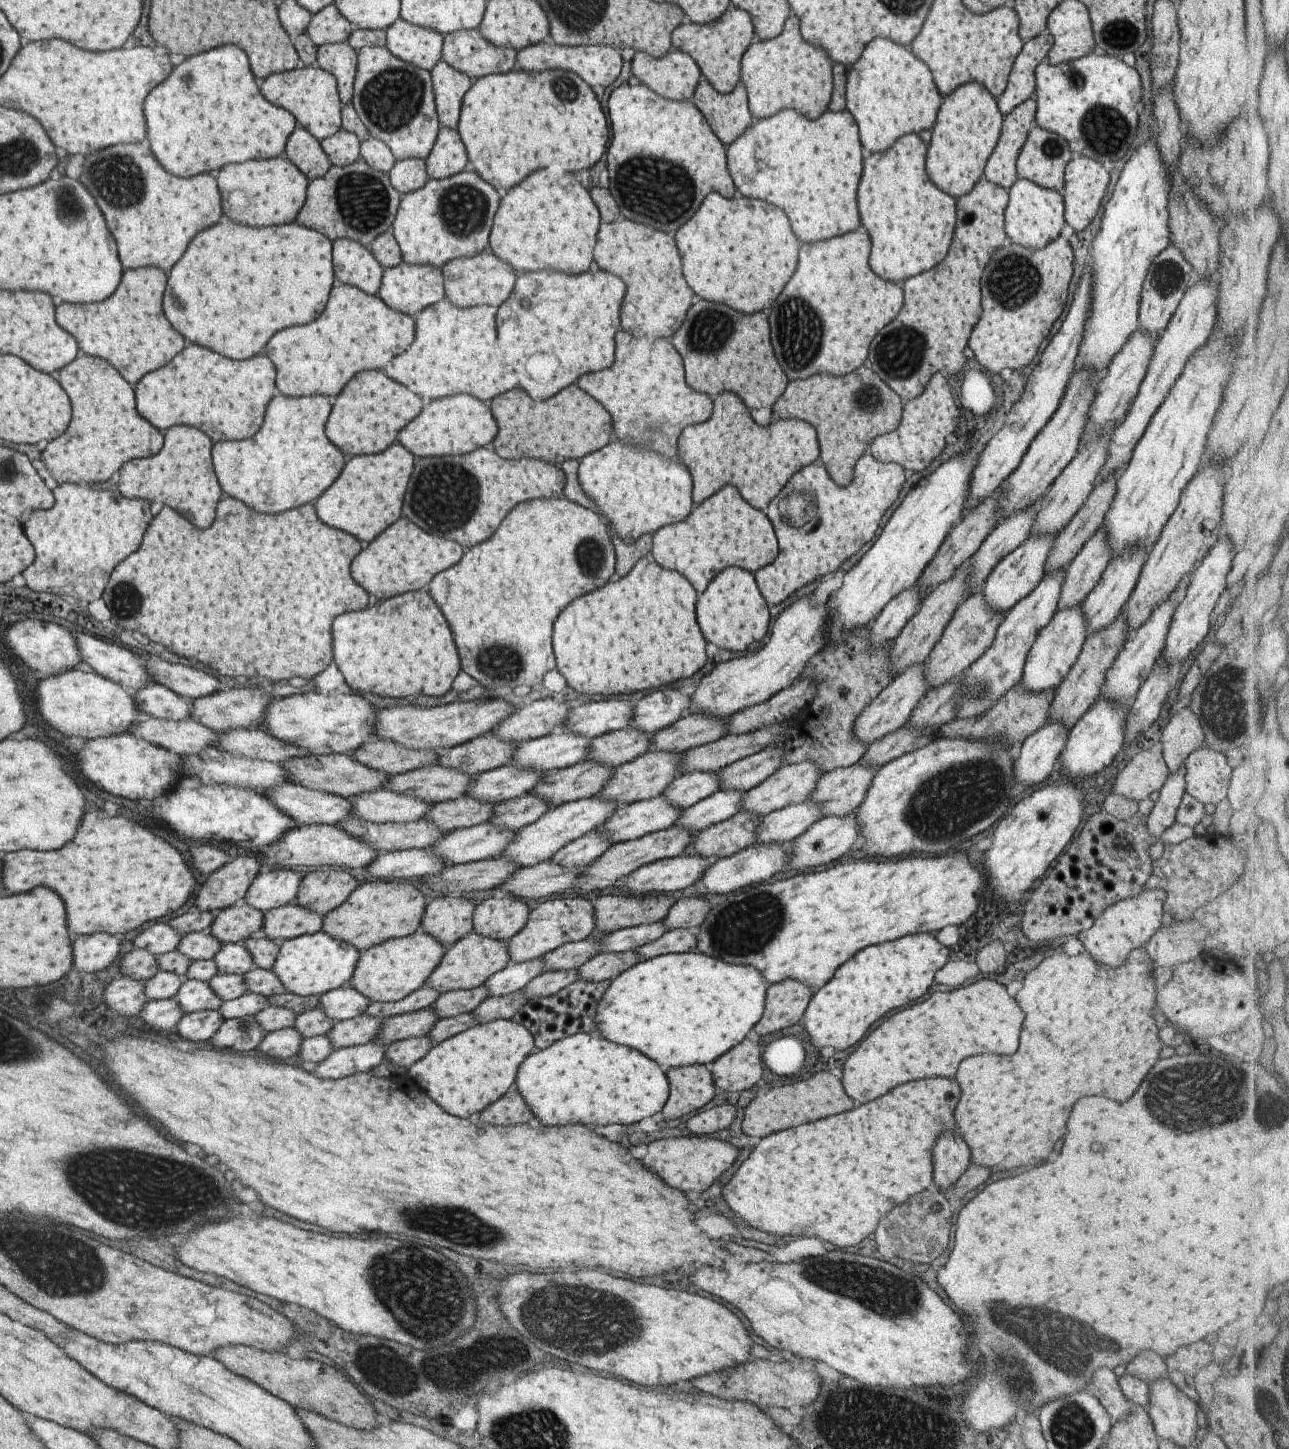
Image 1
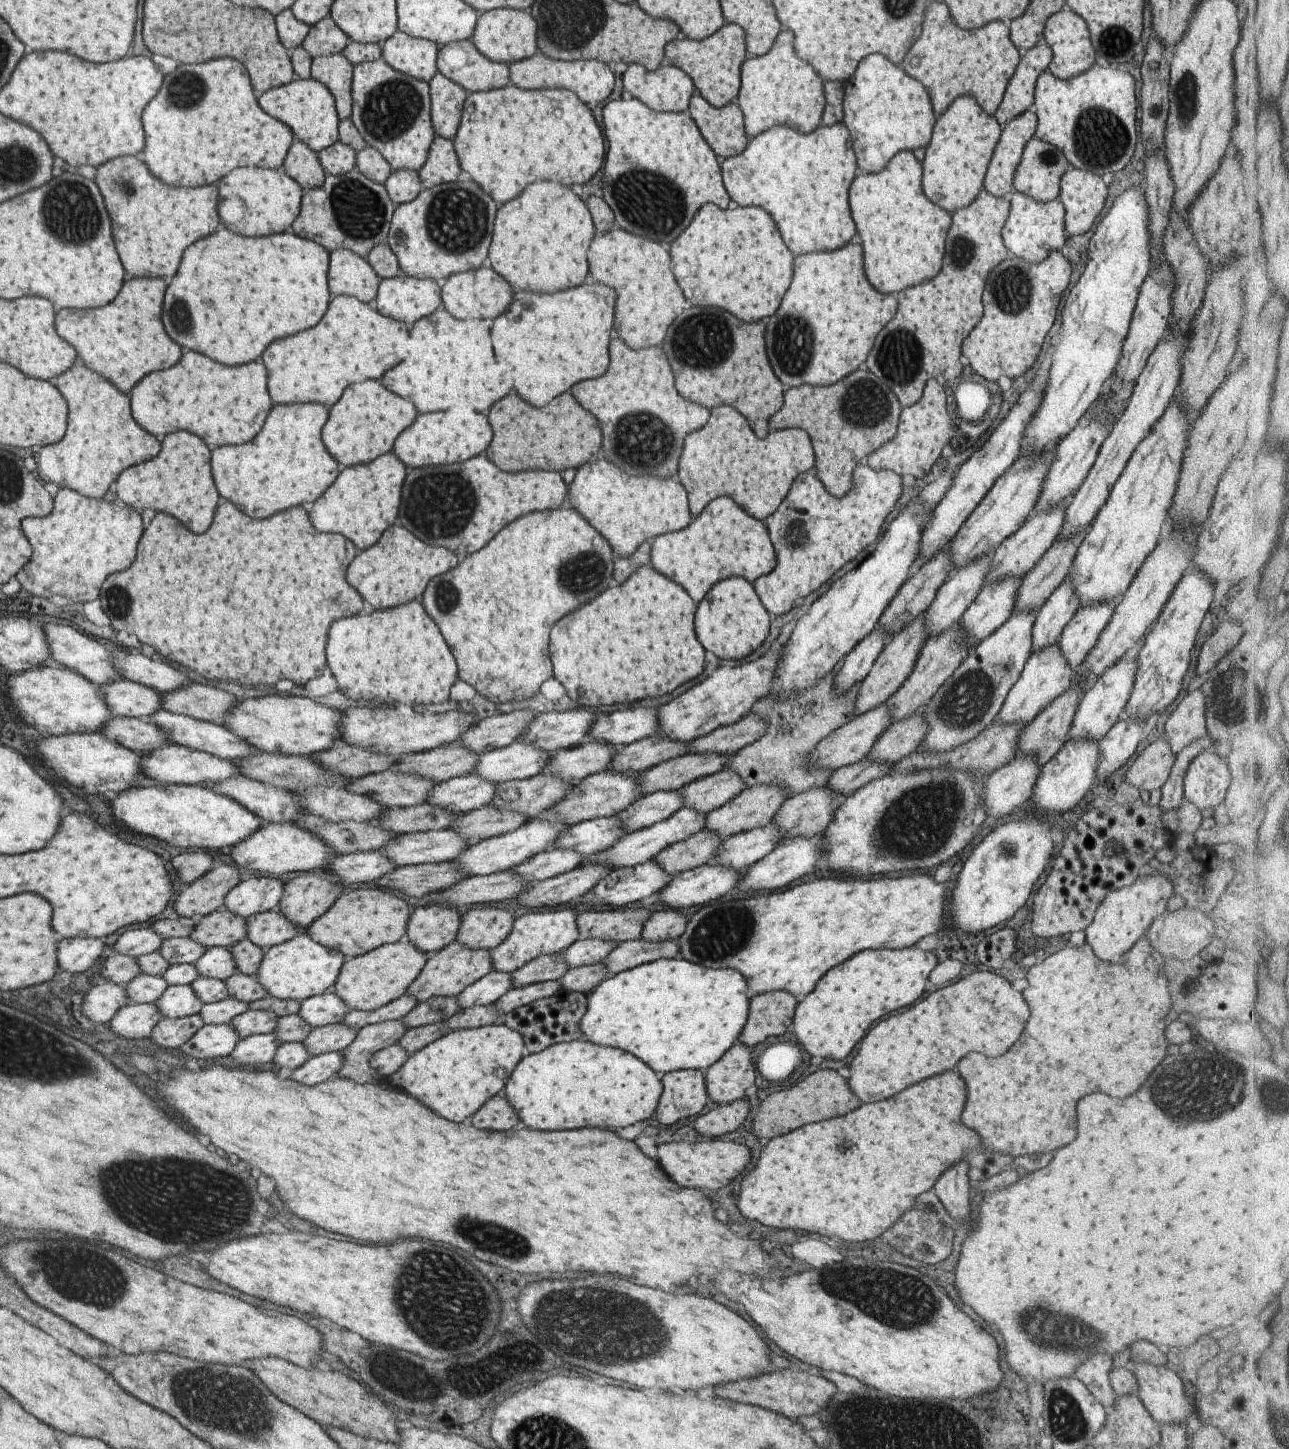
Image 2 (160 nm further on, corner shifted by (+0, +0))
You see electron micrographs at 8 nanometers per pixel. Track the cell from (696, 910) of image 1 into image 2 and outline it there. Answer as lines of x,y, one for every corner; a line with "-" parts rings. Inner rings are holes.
662,908
660,911
656,911
655,909
648,916
648,919
643,923
640,938
643,941
647,941
648,943
659,943
661,941
675,941
676,938
683,932
687,922
681,916
681,912
679,910
673,910
669,908

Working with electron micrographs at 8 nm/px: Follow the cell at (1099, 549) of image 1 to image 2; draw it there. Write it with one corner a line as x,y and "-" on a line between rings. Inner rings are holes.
1065,578
1034,614
1030,656
1031,653
1036,653
1057,642
1063,627
1077,608
1078,600
1072,589
1072,582
1069,578

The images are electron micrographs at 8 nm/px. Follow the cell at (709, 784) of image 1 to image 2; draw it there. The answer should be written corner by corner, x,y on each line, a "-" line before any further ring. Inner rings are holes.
680,790
639,796
615,814
622,821
622,832
629,833
665,820
682,807

